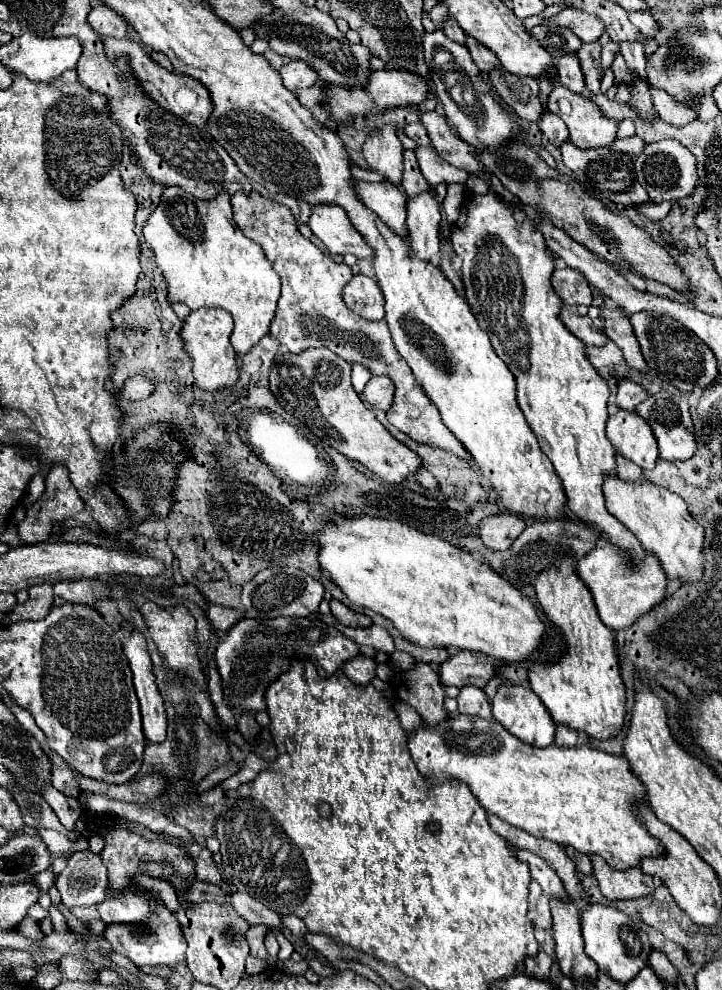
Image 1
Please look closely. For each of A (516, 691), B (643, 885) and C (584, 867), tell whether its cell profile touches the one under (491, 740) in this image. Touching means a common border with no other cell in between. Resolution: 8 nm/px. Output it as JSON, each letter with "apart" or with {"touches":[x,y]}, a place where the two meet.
{"A":{"touches":[519,738]},"B":{"touches":[610,865]},"C":{"touches":[578,850]}}

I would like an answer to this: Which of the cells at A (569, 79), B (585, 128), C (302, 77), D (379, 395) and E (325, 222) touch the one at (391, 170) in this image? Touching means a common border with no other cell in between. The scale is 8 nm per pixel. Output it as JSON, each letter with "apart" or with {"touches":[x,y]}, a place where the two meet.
{"A":"apart","B":"apart","C":"apart","D":"apart","E":"apart"}

